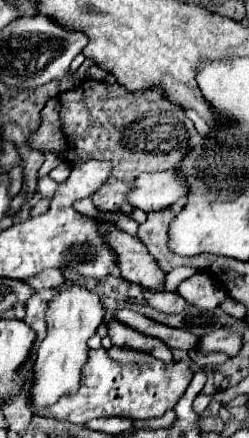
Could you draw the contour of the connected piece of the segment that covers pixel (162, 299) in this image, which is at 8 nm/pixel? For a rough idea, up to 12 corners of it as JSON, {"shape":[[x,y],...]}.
{"shape":[[144,290],[146,304],[168,314],[180,314],[186,300],[176,292]]}

